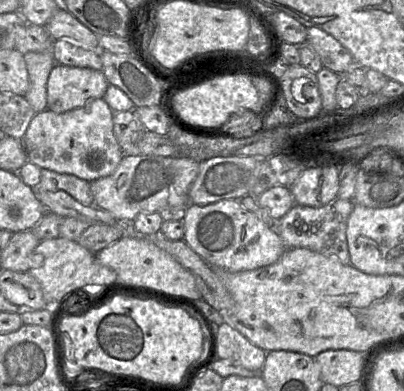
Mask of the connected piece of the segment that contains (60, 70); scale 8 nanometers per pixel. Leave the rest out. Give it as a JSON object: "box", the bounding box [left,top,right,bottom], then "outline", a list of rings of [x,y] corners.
{"box":[47,63,109,113],"outline":[[[56,63],[47,81],[47,109],[55,113],[85,106],[88,102],[103,98],[109,83],[102,70],[71,67]]]}

